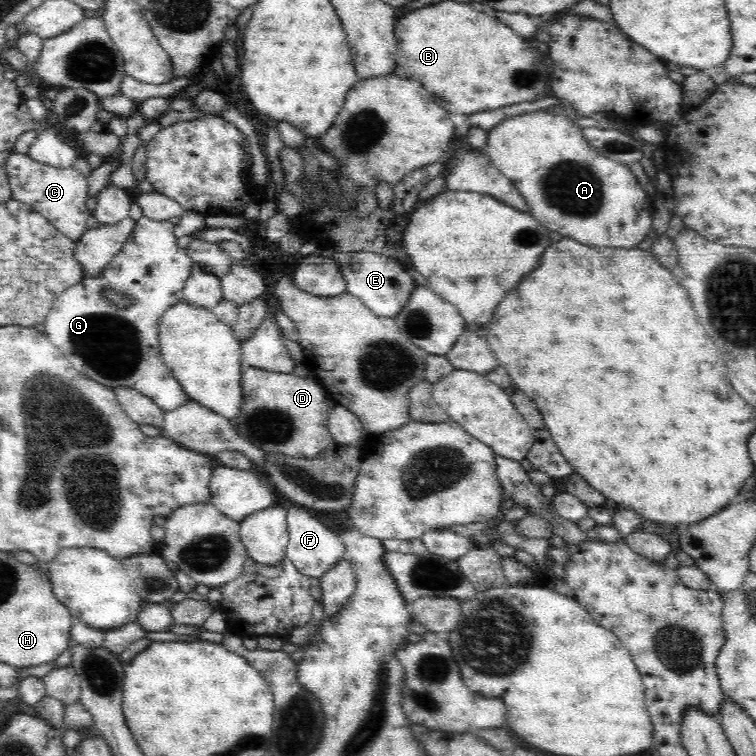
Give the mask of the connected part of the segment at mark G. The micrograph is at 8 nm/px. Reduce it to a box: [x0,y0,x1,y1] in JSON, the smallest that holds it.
[44,216,223,411]

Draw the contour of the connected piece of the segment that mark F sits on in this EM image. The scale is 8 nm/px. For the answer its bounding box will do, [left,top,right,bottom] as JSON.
[285,506,346,578]

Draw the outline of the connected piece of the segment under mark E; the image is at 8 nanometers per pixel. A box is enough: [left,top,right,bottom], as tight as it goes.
[336,250,418,317]

